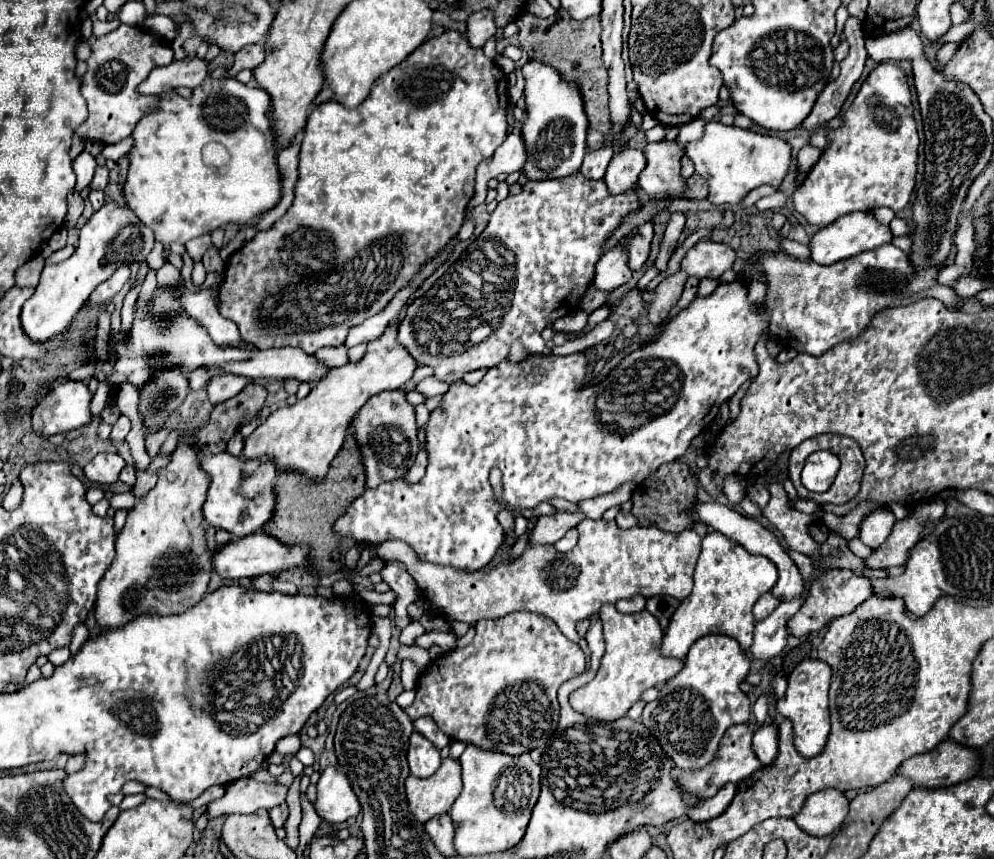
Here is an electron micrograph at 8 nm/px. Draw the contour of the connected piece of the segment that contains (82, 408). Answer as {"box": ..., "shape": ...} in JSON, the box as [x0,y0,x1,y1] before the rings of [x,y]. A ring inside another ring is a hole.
{"box":[31,381,93,437],"shape":[[[83,381],[57,383],[31,411],[33,431],[41,437],[69,433],[91,423],[93,393]]]}

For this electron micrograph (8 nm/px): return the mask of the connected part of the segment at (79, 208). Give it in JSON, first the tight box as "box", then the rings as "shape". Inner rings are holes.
{"box":[65,190,84,229],"shape":[[[73,190],[73,193],[70,193],[67,197],[67,206],[68,210],[65,217],[65,226],[69,229],[76,226],[84,210],[84,201],[80,193]]]}

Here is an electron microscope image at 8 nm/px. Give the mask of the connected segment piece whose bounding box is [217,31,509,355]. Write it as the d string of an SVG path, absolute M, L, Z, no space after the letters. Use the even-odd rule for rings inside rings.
M445 31L439 37L427 39L421 47L417 47L407 59L403 59L397 67L383 73L373 89L371 95L357 107L349 109L343 103L325 101L317 105L311 115L307 117L305 135L301 141L301 153L299 153L299 181L295 185L295 201L289 207L289 211L273 223L269 231L257 233L251 241L247 241L239 251L231 255L231 263L227 261L223 283L219 287L217 305L219 313L241 329L241 339L245 343L253 343L259 349L269 347L301 347L305 353L313 355L319 347L329 345L343 345L347 331L355 325L361 325L365 319L379 313L403 287L411 283L411 279L421 271L421 267L441 251L441 247L447 245L451 237L455 237L465 221L465 209L469 199L473 197L475 189L475 169L481 161L489 159L495 149L505 141L507 137L507 107L509 107L509 95L507 95L507 77L503 75L501 67L487 59L483 49L469 47L471 43L467 37L459 31ZM303 289L313 289L313 295L301 295Z

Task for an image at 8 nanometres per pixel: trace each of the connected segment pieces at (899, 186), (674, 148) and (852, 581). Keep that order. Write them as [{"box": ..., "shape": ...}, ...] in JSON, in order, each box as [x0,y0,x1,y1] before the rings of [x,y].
[{"box":[793,63,919,227],"shape":[[[879,63],[863,81],[841,121],[841,127],[829,131],[827,147],[819,161],[793,191],[795,209],[817,227],[825,227],[837,215],[849,211],[889,207],[897,213],[907,207],[915,189],[919,137],[907,79],[897,65]]]},{"box":[637,139,687,199],"shape":[[[677,139],[647,143],[643,147],[647,157],[647,167],[641,171],[637,187],[641,187],[651,199],[671,199],[683,197],[687,191],[687,181],[681,175],[681,157],[685,147]]]},{"box":[787,569,873,637],"shape":[[[827,569],[827,571],[821,571],[819,577],[815,579],[815,583],[809,587],[809,595],[807,595],[805,605],[801,607],[801,611],[797,611],[797,615],[793,615],[787,621],[787,631],[793,637],[801,637],[801,635],[807,635],[811,631],[819,631],[831,619],[851,613],[859,603],[863,603],[871,595],[873,595],[871,581],[865,579],[865,577],[857,577],[849,569]]]}]

